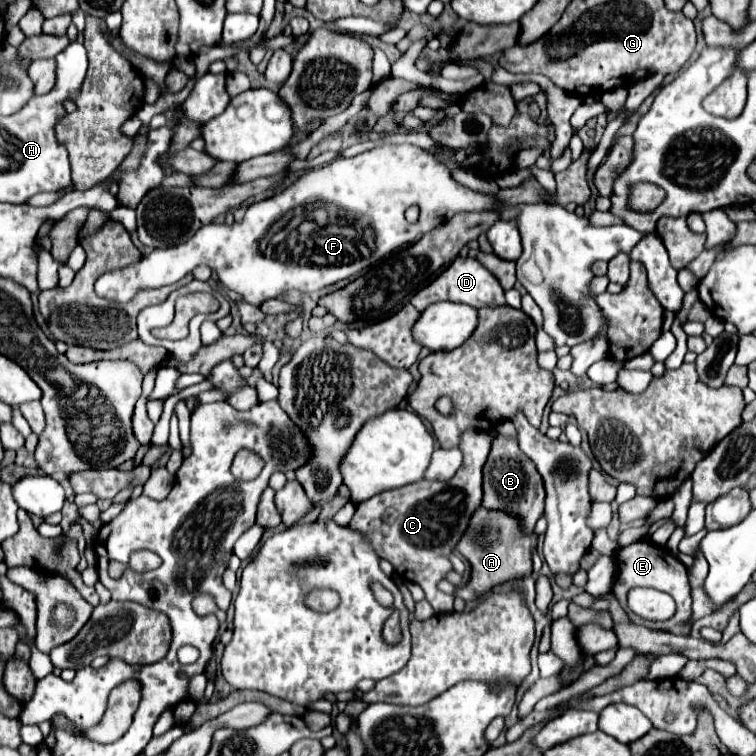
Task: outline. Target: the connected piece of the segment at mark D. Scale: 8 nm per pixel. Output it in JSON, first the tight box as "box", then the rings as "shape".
{"box":[411,257,507,311],"shape":[[[457,257],[433,283],[429,283],[429,287],[417,291],[411,299],[411,303],[423,311],[425,307],[429,307],[431,303],[437,303],[437,301],[455,301],[455,303],[465,303],[465,305],[471,305],[475,309],[481,309],[481,307],[501,307],[501,305],[507,305],[505,297],[503,297],[503,289],[499,285],[499,281],[479,265],[477,259],[463,259],[463,257]]]}

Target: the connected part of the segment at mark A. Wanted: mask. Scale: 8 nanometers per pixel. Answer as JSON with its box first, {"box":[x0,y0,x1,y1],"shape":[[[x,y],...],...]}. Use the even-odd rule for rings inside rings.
{"box":[455,507,537,599],"shape":[[[477,507],[473,517],[469,519],[469,525],[467,525],[467,531],[463,533],[463,537],[459,539],[457,543],[457,551],[471,563],[471,579],[465,587],[457,589],[455,591],[455,597],[461,597],[461,599],[477,599],[481,593],[489,591],[491,587],[507,581],[507,579],[515,579],[515,577],[523,577],[523,575],[529,575],[531,573],[531,557],[533,557],[533,551],[537,547],[537,535],[519,535],[519,523],[515,523],[515,519],[511,519],[511,515],[503,515],[503,511],[487,511],[485,507]]]}

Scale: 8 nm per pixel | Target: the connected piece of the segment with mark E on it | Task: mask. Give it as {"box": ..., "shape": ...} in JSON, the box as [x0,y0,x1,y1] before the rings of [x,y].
{"box":[613,541,691,635],"shape":[[[637,541],[633,545],[617,549],[615,563],[617,563],[617,577],[615,577],[615,583],[613,583],[613,595],[617,597],[617,601],[621,603],[621,607],[625,611],[627,611],[627,591],[631,587],[653,587],[657,591],[665,591],[673,597],[673,601],[677,605],[675,615],[667,621],[647,621],[647,619],[641,619],[639,615],[627,611],[627,617],[635,625],[643,625],[643,627],[649,627],[649,629],[667,629],[669,633],[675,633],[675,635],[691,631],[691,627],[685,625],[685,621],[691,615],[691,587],[689,587],[689,581],[687,581],[687,569],[677,557],[671,555],[671,551],[667,547],[659,547],[651,541]]]}

